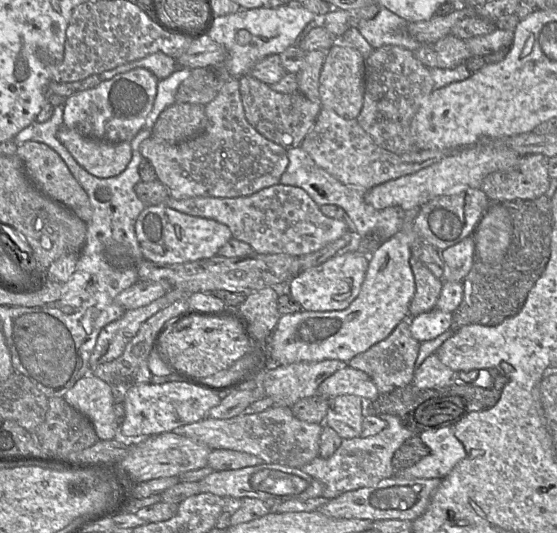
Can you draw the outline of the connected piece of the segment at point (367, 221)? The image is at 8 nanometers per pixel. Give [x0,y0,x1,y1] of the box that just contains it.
[279,146,405,244]

